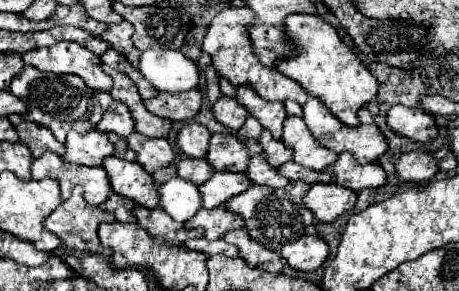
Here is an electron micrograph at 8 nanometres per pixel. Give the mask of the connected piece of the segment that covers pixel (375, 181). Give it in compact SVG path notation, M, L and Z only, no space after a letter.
M341 153L333 165L325 169L337 177L337 185L347 187L355 193L363 189L377 189L385 183L385 171L377 163L357 165L349 153Z

